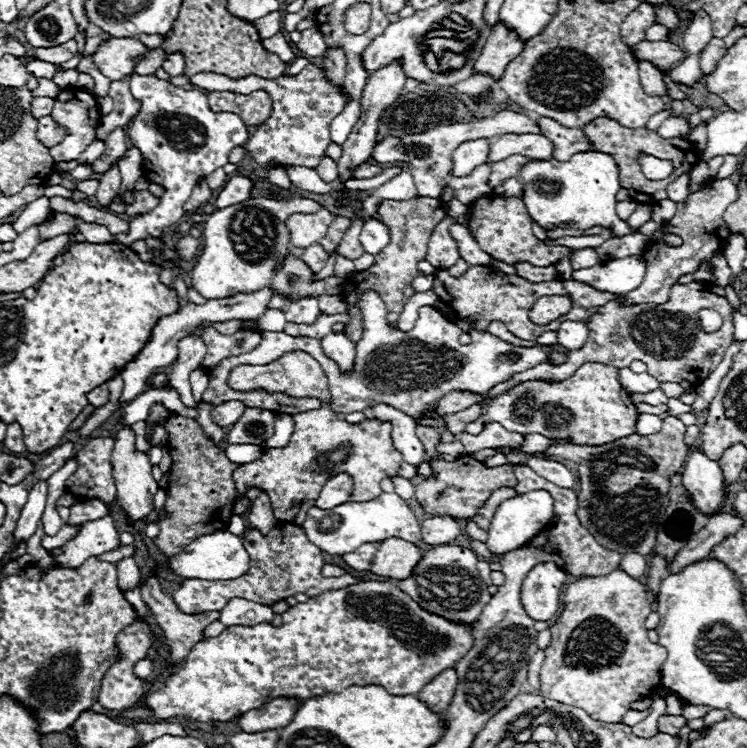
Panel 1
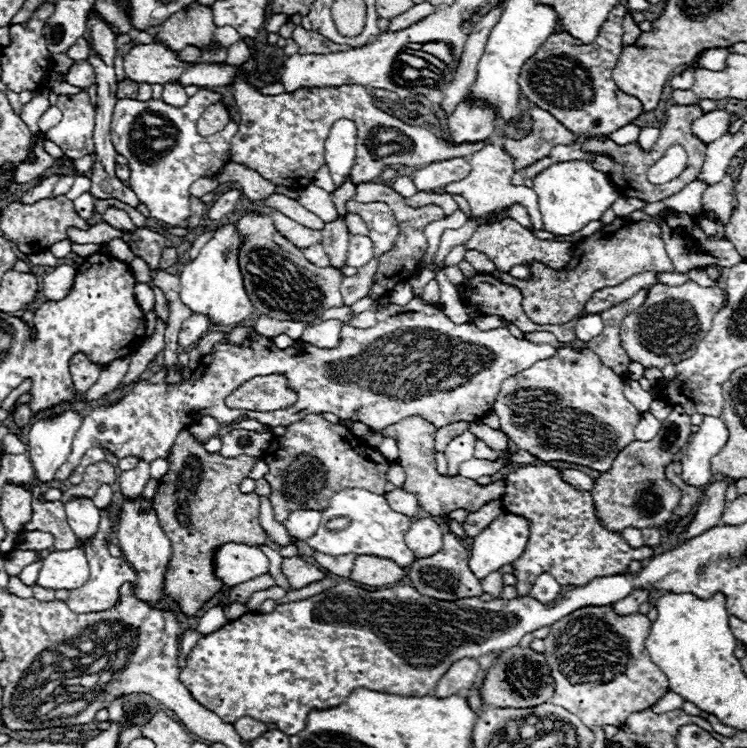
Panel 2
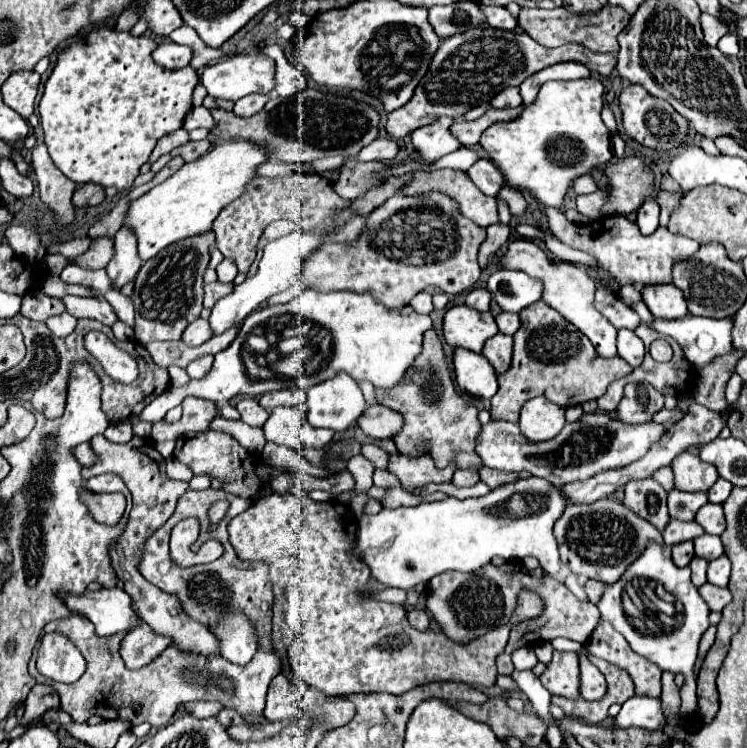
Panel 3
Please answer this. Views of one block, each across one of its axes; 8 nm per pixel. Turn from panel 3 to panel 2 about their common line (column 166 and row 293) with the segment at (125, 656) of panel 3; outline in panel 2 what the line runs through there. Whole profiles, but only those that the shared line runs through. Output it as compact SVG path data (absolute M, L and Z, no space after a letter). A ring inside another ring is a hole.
M648 290L644 292L638 292L636 296L632 296L630 300L626 300L624 304L616 304L612 308L608 308L604 314L602 314L602 320L604 320L604 332L596 338L592 338L586 346L596 352L602 360L604 366L612 368L612 372L620 374L620 378L626 378L628 374L628 364L630 364L630 358L628 354L624 352L624 348L620 346L620 322L624 320L624 316L628 316L630 312L634 312L636 308L640 308L646 300L646 294Z

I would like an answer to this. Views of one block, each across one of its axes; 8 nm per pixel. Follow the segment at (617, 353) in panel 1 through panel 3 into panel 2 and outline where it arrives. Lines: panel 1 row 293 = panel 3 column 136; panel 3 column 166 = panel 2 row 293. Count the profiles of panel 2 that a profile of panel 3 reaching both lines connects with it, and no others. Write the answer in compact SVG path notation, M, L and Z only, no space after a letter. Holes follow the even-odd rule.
M692 280L682 286L656 284L648 292L648 300L622 320L622 348L628 352L630 360L640 362L644 368L678 364L696 352L698 342L706 336L714 314L722 306L724 290L720 288L702 288Z

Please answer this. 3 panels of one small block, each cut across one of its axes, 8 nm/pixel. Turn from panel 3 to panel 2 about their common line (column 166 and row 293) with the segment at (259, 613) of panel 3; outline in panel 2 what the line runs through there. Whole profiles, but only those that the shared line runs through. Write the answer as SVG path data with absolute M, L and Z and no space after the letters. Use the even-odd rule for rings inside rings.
M634 212L612 222L612 232L604 236L588 236L572 244L572 260L568 268L556 272L554 268L544 268L544 264L528 264L532 276L528 280L516 280L506 272L490 272L502 284L516 286L522 292L522 310L536 324L564 324L576 318L590 296L606 286L616 286L640 272L672 272L672 262L666 256L660 228L654 224L652 216L646 212Z

